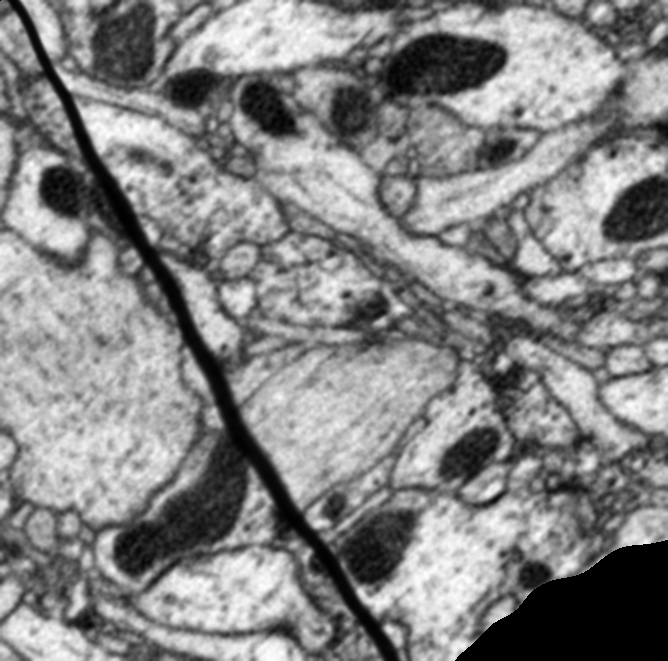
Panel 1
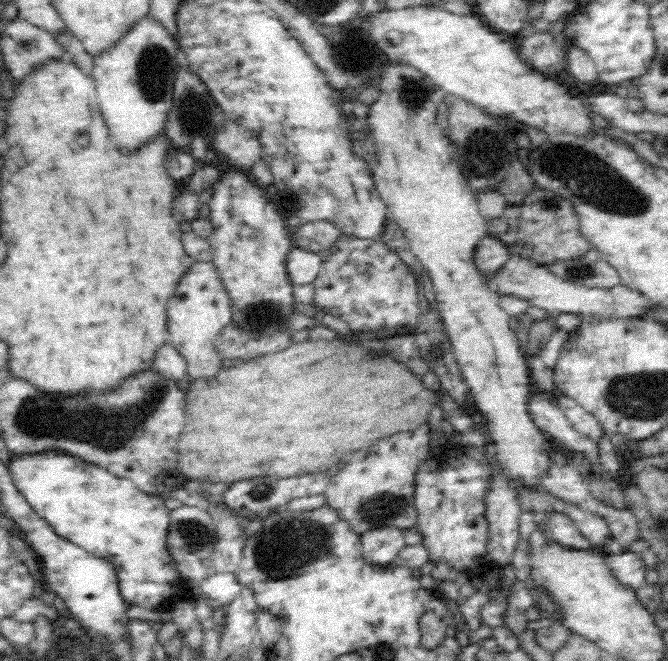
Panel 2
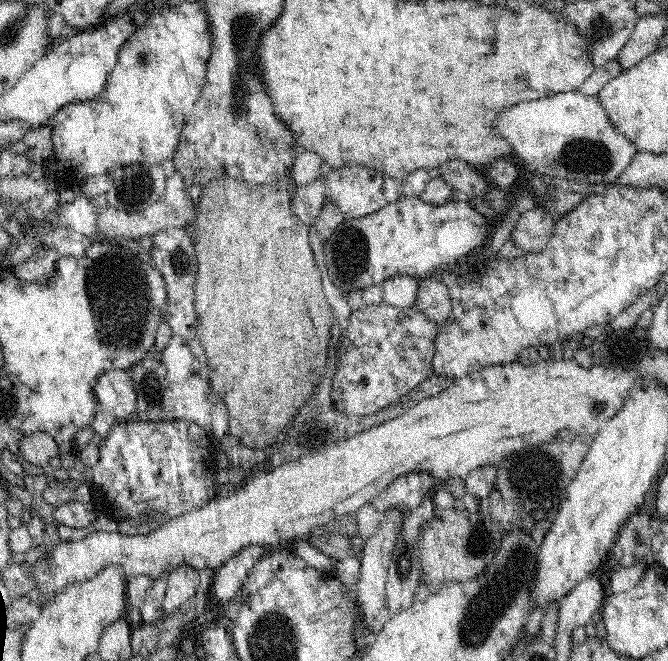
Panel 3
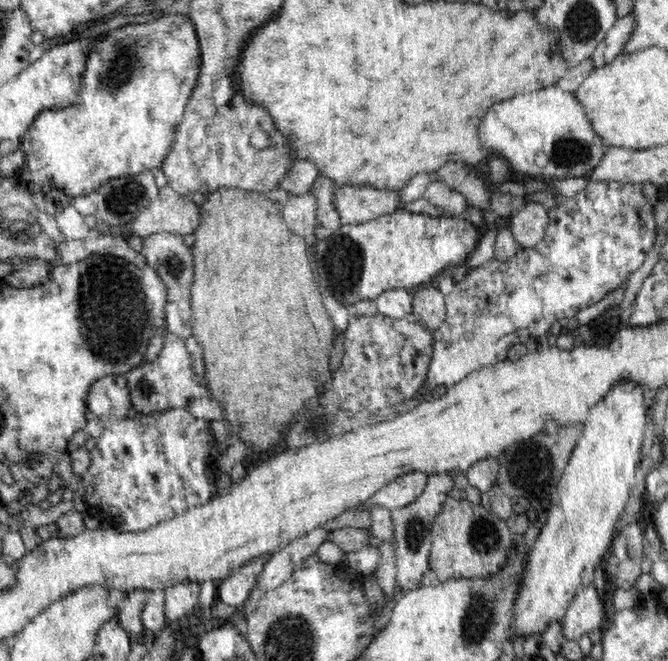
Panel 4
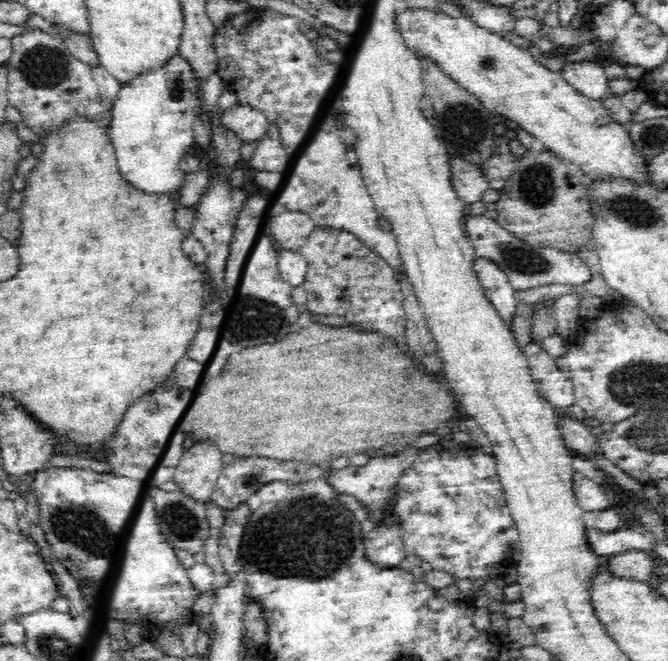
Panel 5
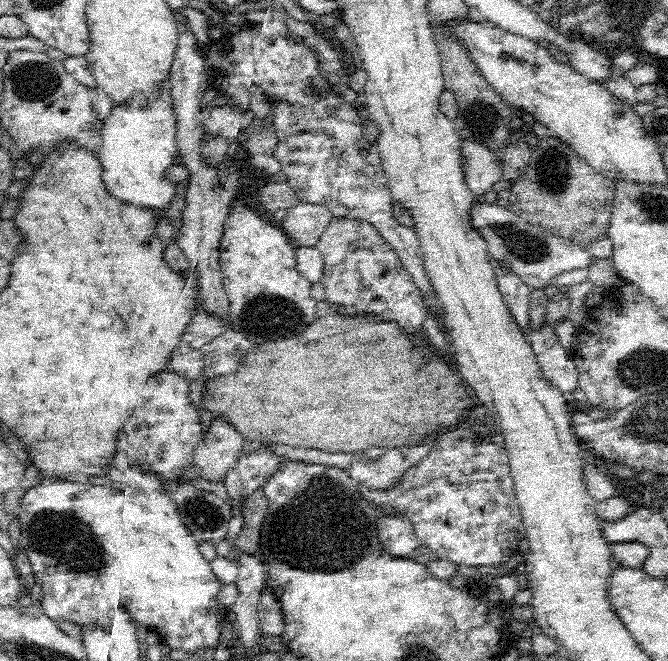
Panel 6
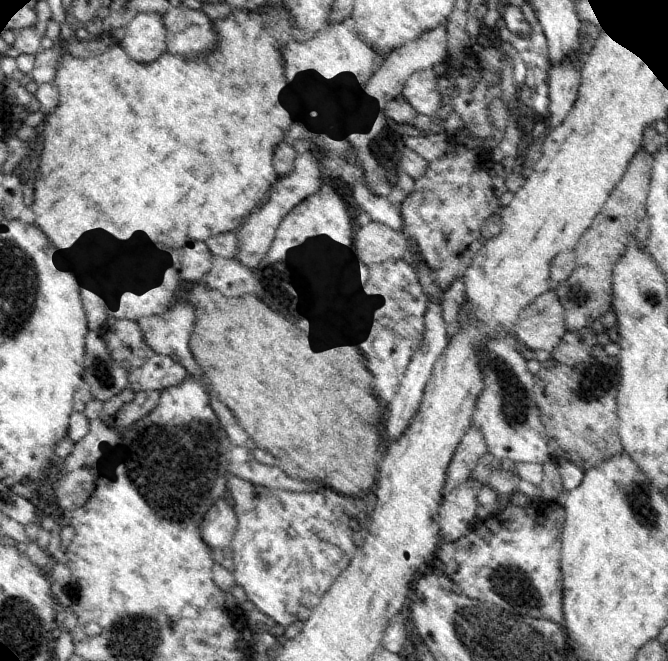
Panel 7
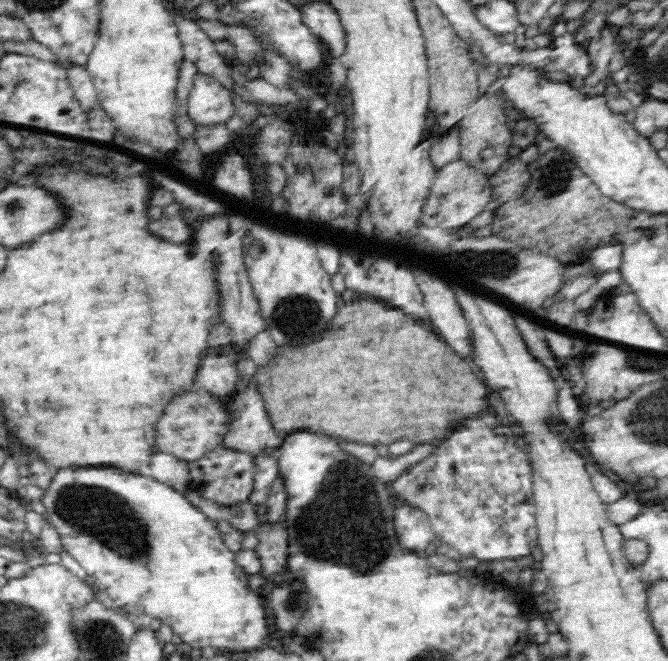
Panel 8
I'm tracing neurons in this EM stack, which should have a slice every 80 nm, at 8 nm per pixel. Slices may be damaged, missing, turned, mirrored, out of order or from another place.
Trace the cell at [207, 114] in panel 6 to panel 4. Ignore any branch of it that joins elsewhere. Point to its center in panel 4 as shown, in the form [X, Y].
[527, 227]

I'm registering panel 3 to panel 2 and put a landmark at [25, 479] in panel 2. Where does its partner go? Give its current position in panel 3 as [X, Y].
[187, 11]

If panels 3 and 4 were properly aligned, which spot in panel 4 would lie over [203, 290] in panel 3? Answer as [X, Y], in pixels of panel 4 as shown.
[198, 289]

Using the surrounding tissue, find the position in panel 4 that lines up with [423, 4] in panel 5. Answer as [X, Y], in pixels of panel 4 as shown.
[642, 420]

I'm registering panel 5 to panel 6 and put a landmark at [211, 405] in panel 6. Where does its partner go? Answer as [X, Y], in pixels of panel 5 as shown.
[197, 413]

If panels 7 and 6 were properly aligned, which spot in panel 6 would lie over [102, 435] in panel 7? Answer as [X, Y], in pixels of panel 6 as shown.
[251, 557]

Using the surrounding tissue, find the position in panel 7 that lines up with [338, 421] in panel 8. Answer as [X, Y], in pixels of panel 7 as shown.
[241, 392]

